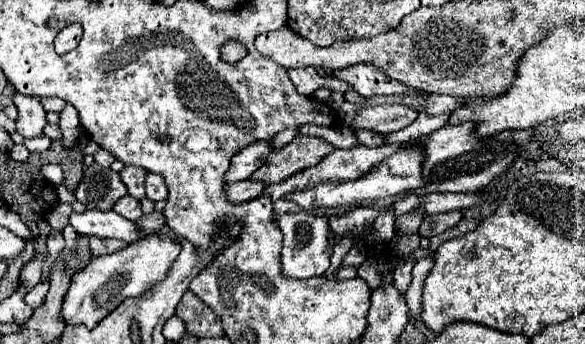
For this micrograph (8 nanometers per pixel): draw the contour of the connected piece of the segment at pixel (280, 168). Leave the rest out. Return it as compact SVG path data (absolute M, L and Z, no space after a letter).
M296 135L288 145L282 149L272 151L266 157L266 163L252 173L250 179L264 181L264 183L280 183L286 177L298 173L300 169L314 167L320 163L326 155L330 155L334 145L320 137L310 135Z

